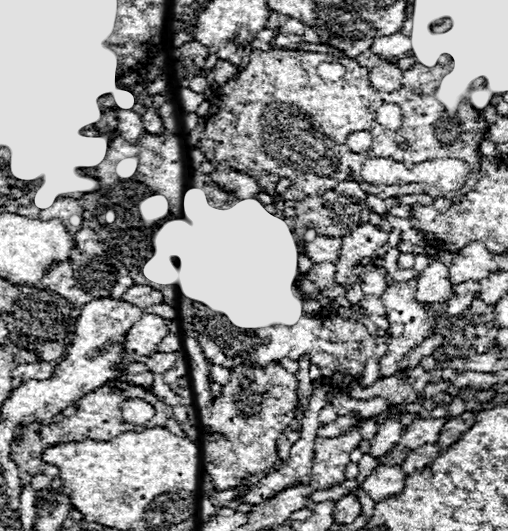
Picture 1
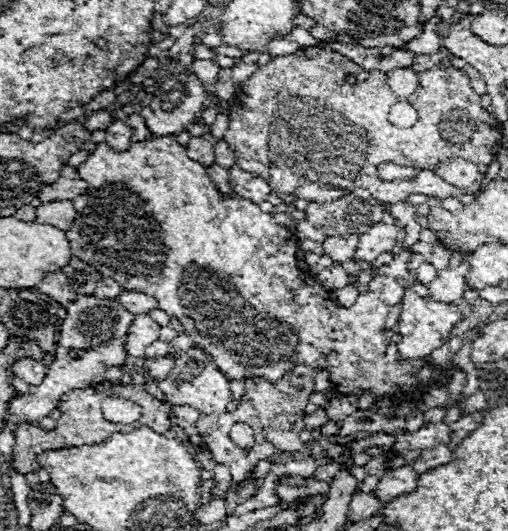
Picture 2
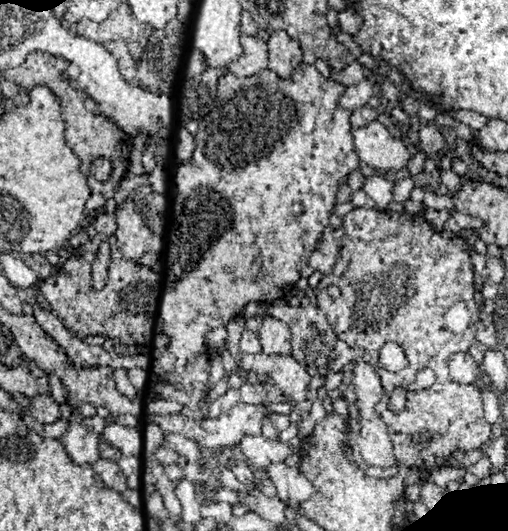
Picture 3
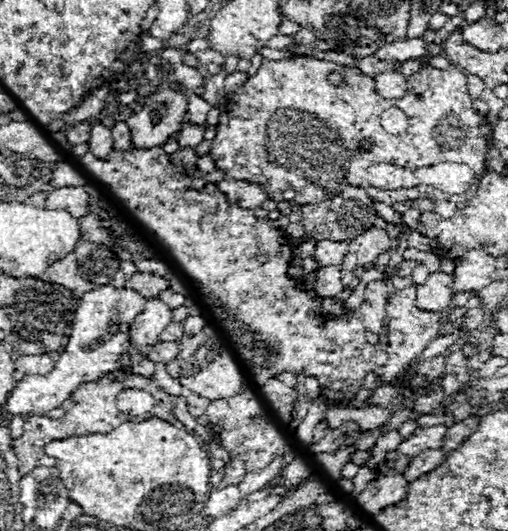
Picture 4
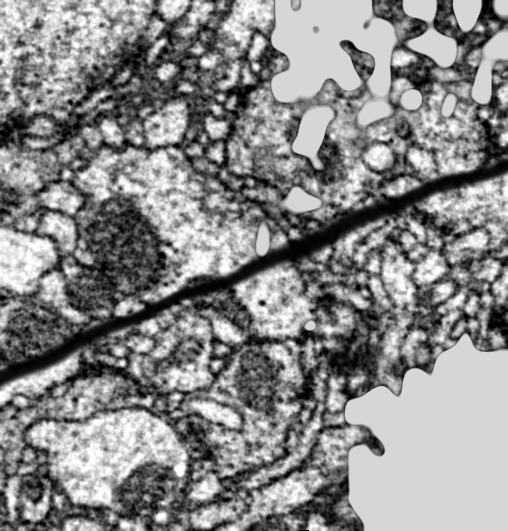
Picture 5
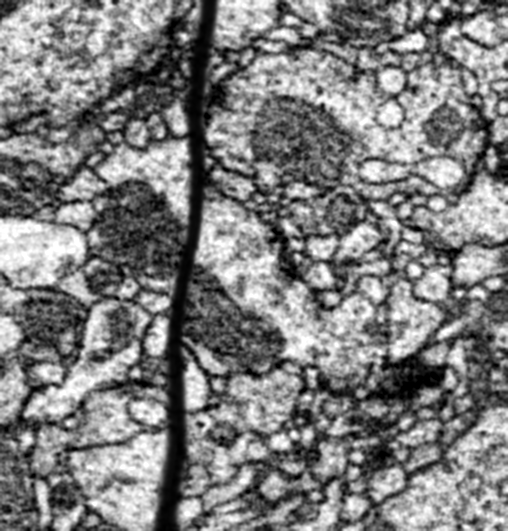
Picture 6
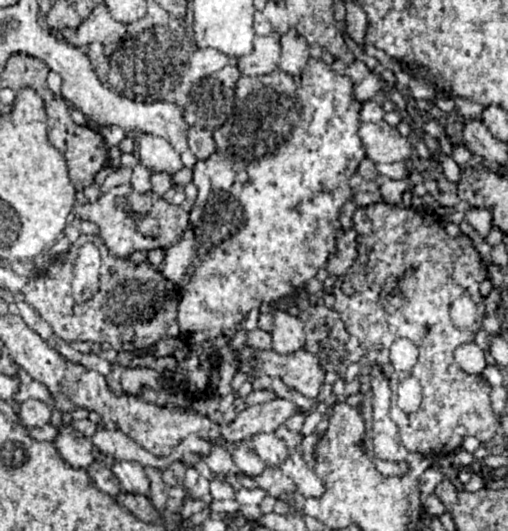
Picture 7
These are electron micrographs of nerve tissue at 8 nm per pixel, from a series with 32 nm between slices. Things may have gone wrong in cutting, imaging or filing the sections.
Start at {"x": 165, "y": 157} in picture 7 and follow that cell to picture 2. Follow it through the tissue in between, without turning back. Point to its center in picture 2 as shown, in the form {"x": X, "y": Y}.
{"x": 146, "y": 331}

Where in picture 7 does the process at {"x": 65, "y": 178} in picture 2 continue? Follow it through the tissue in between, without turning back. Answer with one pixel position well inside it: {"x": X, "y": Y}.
{"x": 294, "y": 52}

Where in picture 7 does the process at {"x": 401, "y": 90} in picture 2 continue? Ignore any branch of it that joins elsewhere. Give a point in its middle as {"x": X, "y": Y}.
{"x": 471, "y": 360}

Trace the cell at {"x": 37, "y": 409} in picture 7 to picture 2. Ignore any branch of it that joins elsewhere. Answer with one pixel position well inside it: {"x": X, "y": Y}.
{"x": 365, "y": 506}

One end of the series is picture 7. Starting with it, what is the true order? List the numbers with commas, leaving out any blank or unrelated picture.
7, 5, 3, 1, 4, 6, 2

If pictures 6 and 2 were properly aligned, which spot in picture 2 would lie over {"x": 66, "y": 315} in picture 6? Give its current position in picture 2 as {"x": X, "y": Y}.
{"x": 46, "y": 314}

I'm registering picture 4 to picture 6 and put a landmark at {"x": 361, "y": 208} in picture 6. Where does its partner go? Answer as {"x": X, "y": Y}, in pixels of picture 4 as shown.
{"x": 372, "y": 214}

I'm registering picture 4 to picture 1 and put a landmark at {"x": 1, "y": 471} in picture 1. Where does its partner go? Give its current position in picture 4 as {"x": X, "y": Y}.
{"x": 1, "y": 465}

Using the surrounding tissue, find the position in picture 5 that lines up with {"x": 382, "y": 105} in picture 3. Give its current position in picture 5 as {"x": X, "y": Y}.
{"x": 128, "y": 113}

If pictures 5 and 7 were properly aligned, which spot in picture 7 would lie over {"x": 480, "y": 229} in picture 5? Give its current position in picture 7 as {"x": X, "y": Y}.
{"x": 324, "y": 488}

